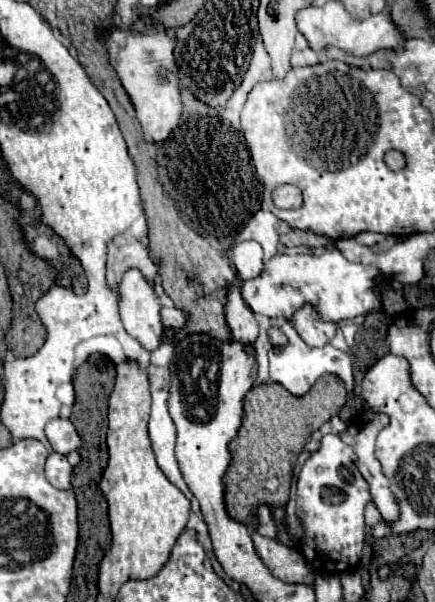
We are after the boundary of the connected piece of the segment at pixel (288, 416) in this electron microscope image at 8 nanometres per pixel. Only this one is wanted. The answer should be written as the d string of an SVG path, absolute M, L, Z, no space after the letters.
M322 376L310 390L310 394L296 398L288 394L280 384L254 386L244 396L244 416L236 438L228 444L232 462L222 478L224 482L224 502L228 516L236 522L246 524L260 504L270 508L286 506L290 498L292 466L302 452L308 436L316 432L324 422L328 422L334 410L340 410L346 402L344 382L334 376Z

